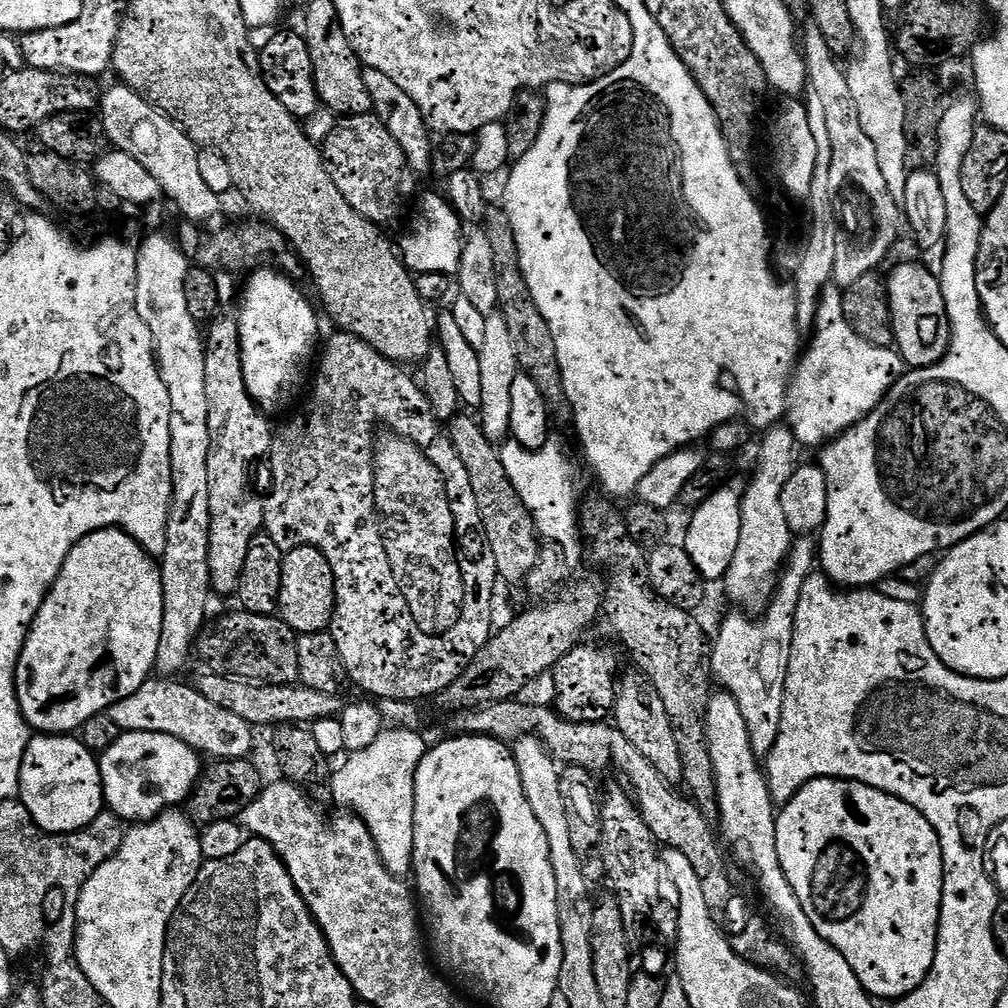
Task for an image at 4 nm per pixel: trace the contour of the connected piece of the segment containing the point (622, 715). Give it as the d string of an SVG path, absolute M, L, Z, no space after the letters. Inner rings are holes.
M643 674L636 676L625 675L619 681L616 694L616 711L614 713L614 726L626 739L666 778L666 782L673 786L684 784L684 771L682 770L682 754L678 750L678 742L674 742L674 730L670 730L670 714L666 714L666 706L662 698L658 698L658 690Z

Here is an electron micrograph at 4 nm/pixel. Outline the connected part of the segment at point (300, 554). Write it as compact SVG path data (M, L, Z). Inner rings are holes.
M303 544L285 551L282 562L282 590L278 616L297 634L325 631L332 623L336 609L336 583L330 562L317 548Z

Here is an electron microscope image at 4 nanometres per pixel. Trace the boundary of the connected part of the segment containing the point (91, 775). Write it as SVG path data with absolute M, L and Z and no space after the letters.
M72 734L33 735L22 758L18 799L46 833L77 832L90 826L106 808L97 753Z

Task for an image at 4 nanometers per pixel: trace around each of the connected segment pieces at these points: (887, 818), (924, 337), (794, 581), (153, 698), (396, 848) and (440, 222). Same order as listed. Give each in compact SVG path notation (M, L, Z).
M823 776L821 780L811 780L798 790L798 794L789 804L779 809L776 817L776 841L778 842L778 862L794 890L798 894L798 902L802 902L802 910L806 910L806 918L850 962L854 974L858 974L858 982L869 996L895 1002L902 996L908 996L926 978L936 953L936 931L940 928L940 907L944 893L944 863L942 862L942 846L938 842L938 834L930 822L914 806L902 802L897 796L886 794L882 790L874 790L868 784L857 780L837 780L834 776Z
M900 264L887 281L896 351L909 369L934 366L948 353L952 337L939 275L920 264Z
M811 535L793 539L792 549L784 561L778 577L776 591L761 620L751 620L744 610L732 610L720 624L711 641L712 674L715 683L732 695L746 718L746 730L750 734L750 746L757 758L767 757L774 746L782 726L782 702L786 698L786 674L790 670L790 650L794 646L794 618L798 610L798 598L806 578L810 578L816 564L816 544Z
M149 678L134 690L134 694L130 694L130 698L114 702L106 715L114 718L121 733L170 734L205 757L212 756L208 758L213 761L249 757L252 754L253 725L238 718L238 714L230 714L230 710L222 710L222 706L214 706L210 698L202 698L200 691L191 683L179 684L178 681L176 678Z
M389 727L366 750L347 757L340 769L333 771L330 785L333 798L341 809L351 810L370 830L384 864L401 878L412 872L414 854L414 778L426 751L420 732Z
M428 192L416 204L412 217L408 220L408 229L404 237L398 240L398 251L408 271L413 274L442 272L456 274L462 262L465 225L443 195Z

